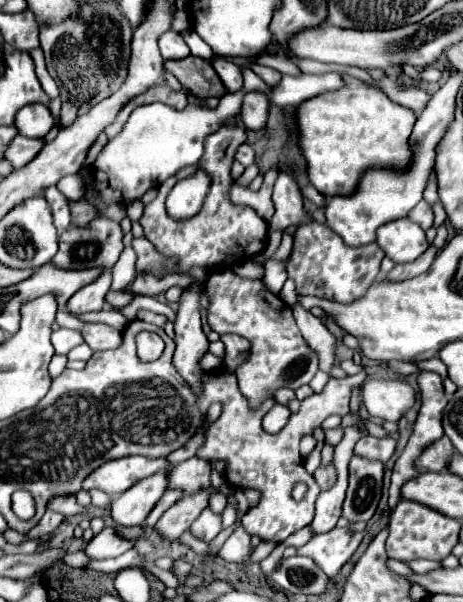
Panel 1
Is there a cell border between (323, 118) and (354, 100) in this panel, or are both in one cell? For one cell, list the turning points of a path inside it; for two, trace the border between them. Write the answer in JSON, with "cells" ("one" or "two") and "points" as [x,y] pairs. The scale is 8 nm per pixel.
{"cells":"one","points":[[343,125]]}

